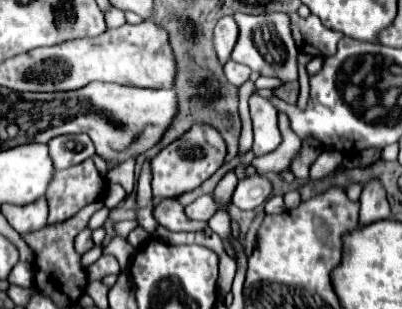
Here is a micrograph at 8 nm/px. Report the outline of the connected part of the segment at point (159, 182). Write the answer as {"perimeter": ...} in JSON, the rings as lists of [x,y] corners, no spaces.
{"perimeter":[[[195,124],[183,136],[165,146],[153,160],[153,192],[157,192],[157,200],[161,198],[177,198],[183,192],[195,190],[209,176],[213,176],[227,156],[227,142],[211,124]]]}

